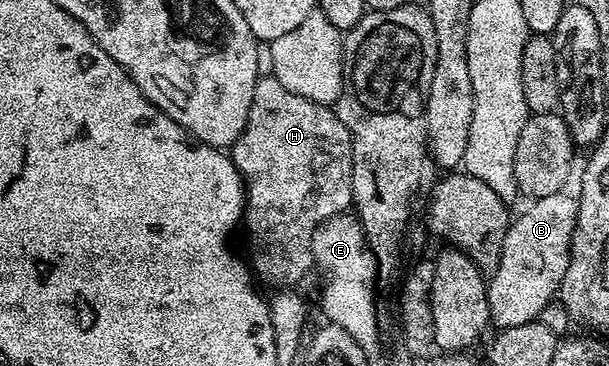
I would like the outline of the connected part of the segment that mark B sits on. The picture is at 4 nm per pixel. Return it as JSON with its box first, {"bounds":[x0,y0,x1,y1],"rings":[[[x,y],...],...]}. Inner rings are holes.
{"bounds":[488,191,576,330],"rings":[[[561,191],[529,200],[528,206],[511,218],[502,243],[500,268],[494,274],[495,280],[508,282],[488,285],[490,321],[497,330],[537,320],[542,307],[559,294],[572,247],[572,232],[576,230],[576,201],[566,194]]]}

